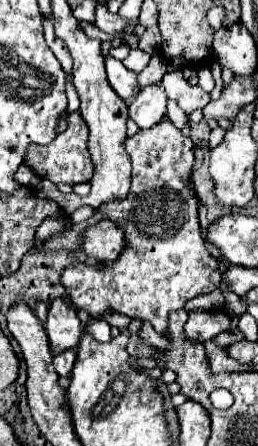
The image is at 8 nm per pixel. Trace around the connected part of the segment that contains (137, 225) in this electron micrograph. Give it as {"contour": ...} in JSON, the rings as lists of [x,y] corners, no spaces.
{"contour":[[[168,119],[158,123],[152,129],[140,129],[134,137],[126,139],[126,151],[132,157],[132,187],[126,199],[114,199],[110,203],[100,205],[100,213],[104,213],[112,223],[124,229],[124,249],[114,263],[92,263],[82,261],[68,265],[62,271],[62,285],[66,289],[68,307],[76,311],[86,311],[92,317],[102,317],[104,313],[120,313],[126,317],[146,319],[154,325],[158,333],[166,331],[168,311],[182,309],[190,299],[212,291],[212,273],[218,269],[218,261],[208,253],[200,221],[198,209],[200,199],[194,191],[192,173],[194,173],[194,143],[190,137],[184,137],[180,129],[176,129]]]}

